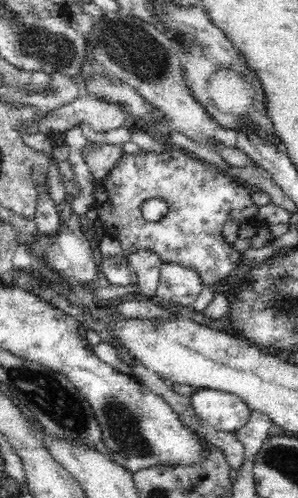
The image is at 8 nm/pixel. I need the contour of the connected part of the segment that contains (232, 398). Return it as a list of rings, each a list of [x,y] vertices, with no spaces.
[[[195,388],[190,398],[197,417],[221,432],[239,430],[251,414],[247,403],[236,394]]]

